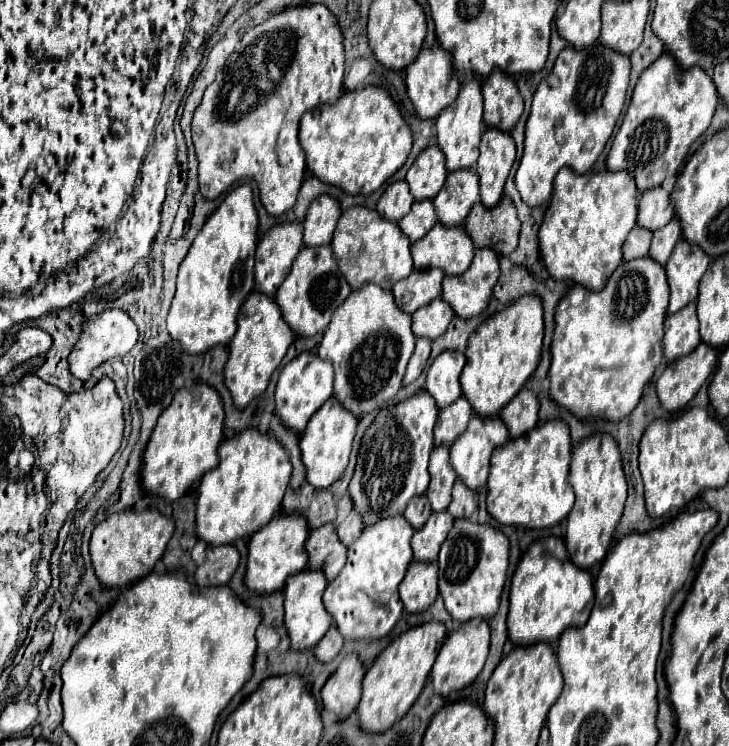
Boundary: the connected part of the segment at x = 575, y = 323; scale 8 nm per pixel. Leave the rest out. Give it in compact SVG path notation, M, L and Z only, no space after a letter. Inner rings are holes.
M649 256L623 262L601 292L591 292L583 286L573 286L555 310L555 332L551 342L549 396L555 404L567 408L579 420L601 418L619 422L637 406L645 384L655 374L663 360L663 320L669 304L669 284L665 268Z

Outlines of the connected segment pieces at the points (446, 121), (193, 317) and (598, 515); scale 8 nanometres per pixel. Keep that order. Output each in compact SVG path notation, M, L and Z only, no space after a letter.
M477 80L467 82L461 92L459 100L447 108L447 112L441 112L435 122L435 132L437 132L437 144L441 152L447 158L447 170L461 170L461 168L471 168L477 162L479 156L479 140L485 130L483 124L483 96L481 96L481 86Z
M249 184L233 188L221 206L209 216L197 238L193 240L187 256L179 266L177 292L169 310L167 330L179 342L183 352L203 354L217 344L229 344L237 332L237 314L245 298L253 290L253 256L257 248L257 212L253 206L253 190Z
M593 434L575 448L569 482L575 490L577 500L567 518L565 546L571 562L581 570L589 570L591 566L603 562L627 500L627 480L621 466L621 454L609 434Z

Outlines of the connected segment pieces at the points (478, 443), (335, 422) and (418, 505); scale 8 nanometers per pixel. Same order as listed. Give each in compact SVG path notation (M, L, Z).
M473 416L471 424L467 426L467 432L463 432L463 436L459 436L459 440L455 440L455 444L449 448L451 450L451 468L455 470L455 474L467 488L475 490L487 482L489 458L491 458L493 450L497 446L503 446L507 440L509 440L509 432L507 432L507 426L503 424L503 420L499 420L499 416L493 416L491 420Z
M335 398L327 400L327 404L323 404L323 408L319 408L319 412L315 412L315 416L311 416L305 432L301 434L301 444L299 444L301 460L303 460L305 472L307 472L307 482L311 486L327 488L335 480L341 478L341 474L345 472L345 468L349 464L355 426L357 426L357 418L351 416L351 412L347 412L345 408L341 408L341 404Z
M425 494L423 496L415 496L415 500L411 500L411 504L407 506L407 510L405 510L403 516L407 518L407 522L415 530L419 530L427 522L427 518L431 516L431 506L429 506L427 496Z

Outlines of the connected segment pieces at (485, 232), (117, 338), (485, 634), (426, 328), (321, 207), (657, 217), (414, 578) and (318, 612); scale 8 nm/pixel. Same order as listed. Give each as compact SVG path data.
M503 196L495 208L485 208L481 202L475 204L475 208L471 208L471 216L465 220L465 232L471 236L475 248L491 248L501 256L507 256L517 248L519 228L521 222L517 218L517 210L507 196Z
M109 308L109 310L103 310L95 316L91 316L85 324L83 324L83 330L81 330L81 336L77 340L77 344L73 346L71 350L71 356L69 356L69 370L75 378L79 380L87 380L91 376L91 372L107 362L109 358L115 358L115 356L123 356L125 352L129 352L137 342L137 326L135 322L129 318L129 314L125 310L119 310L119 308Z
M469 620L467 624L461 624L459 630L451 632L445 638L445 642L437 654L437 660L433 664L431 678L433 678L435 692L439 696L447 696L455 690L463 690L465 686L469 686L483 670L487 654L489 654L489 624L487 624L487 620Z
M435 298L431 304L419 308L413 314L413 334L419 338L429 338L435 340L441 334L445 334L451 318L455 312L451 312L451 306L447 306L441 298Z
M331 196L315 198L303 220L303 244L305 246L331 244L339 216L341 216L341 208L335 198Z
M651 188L639 196L637 226L655 232L663 228L673 216L675 216L675 208L671 206L669 192L665 188Z
M411 562L407 576L403 578L399 586L401 600L405 604L407 612L425 612L435 598L439 596L437 590L437 564L423 564L423 562Z
M309 568L287 578L287 584L283 590L283 594L285 594L285 628L287 628L293 650L313 648L313 644L317 644L325 636L325 632L331 628L333 618L321 602L325 586L327 586L327 578L323 576L323 572L311 572Z

